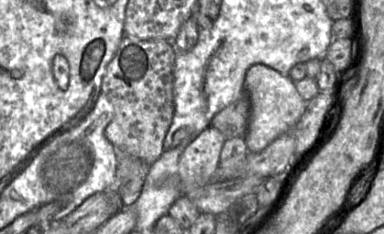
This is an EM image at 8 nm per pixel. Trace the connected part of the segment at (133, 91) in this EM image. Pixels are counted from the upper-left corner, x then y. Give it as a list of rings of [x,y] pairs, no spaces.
[[[124,33],[101,85],[114,107],[114,117],[105,129],[105,136],[120,155],[137,157],[151,165],[163,152],[163,141],[175,110],[173,87],[177,52],[173,41],[141,40]]]

